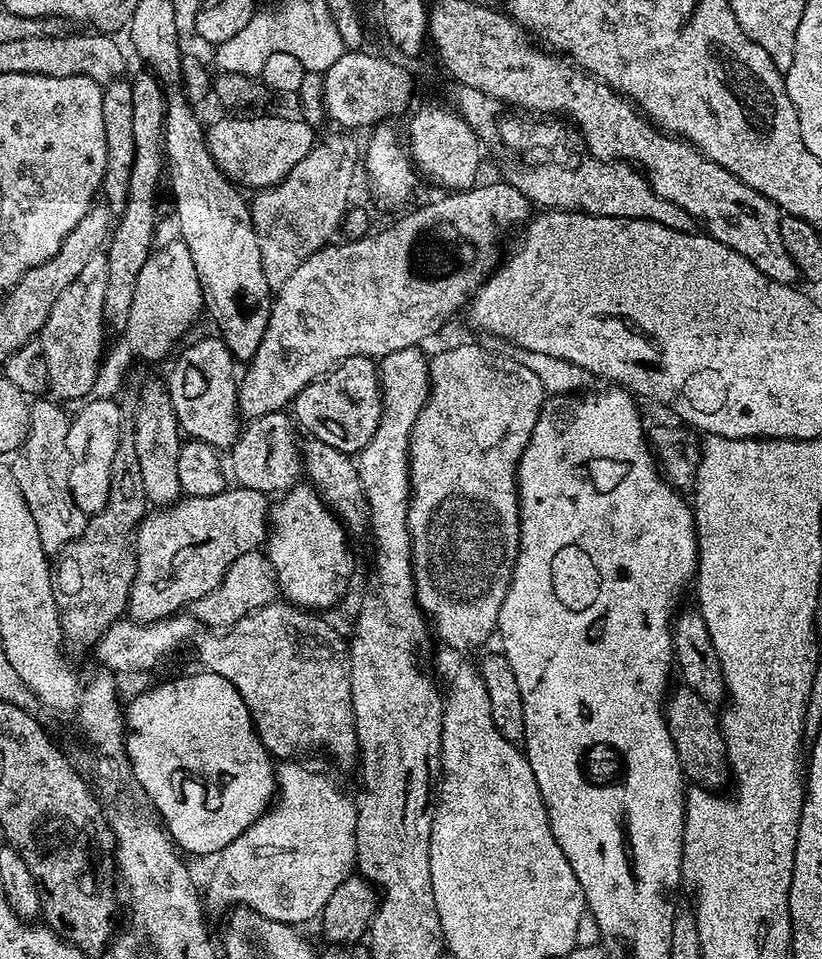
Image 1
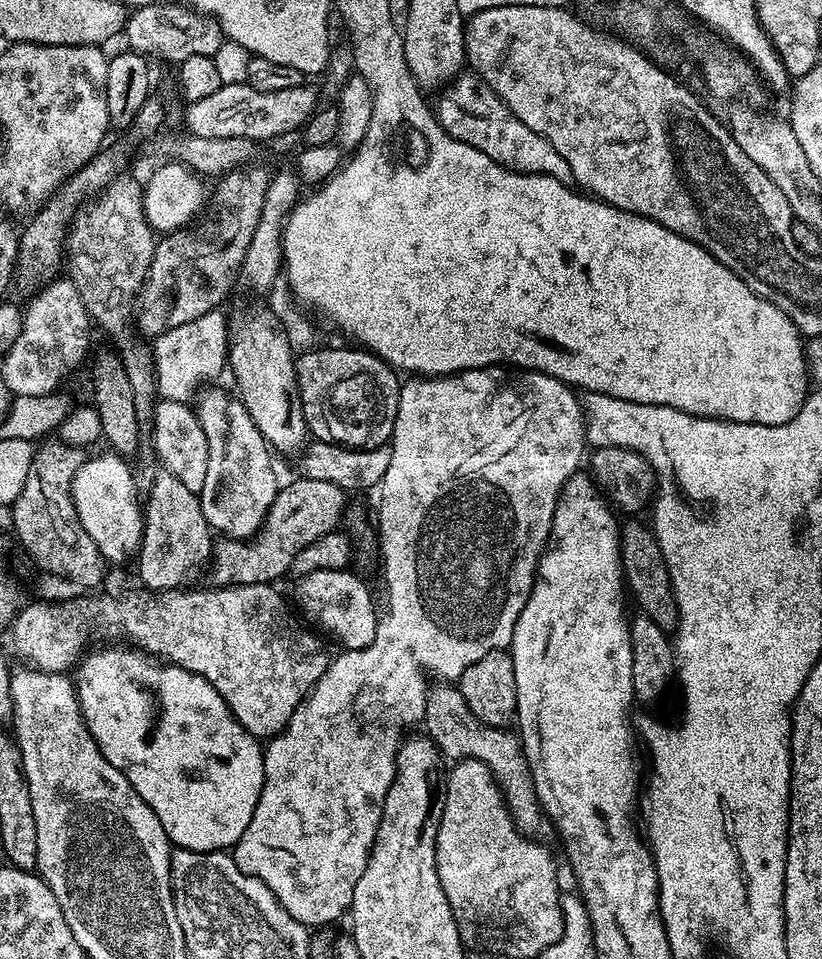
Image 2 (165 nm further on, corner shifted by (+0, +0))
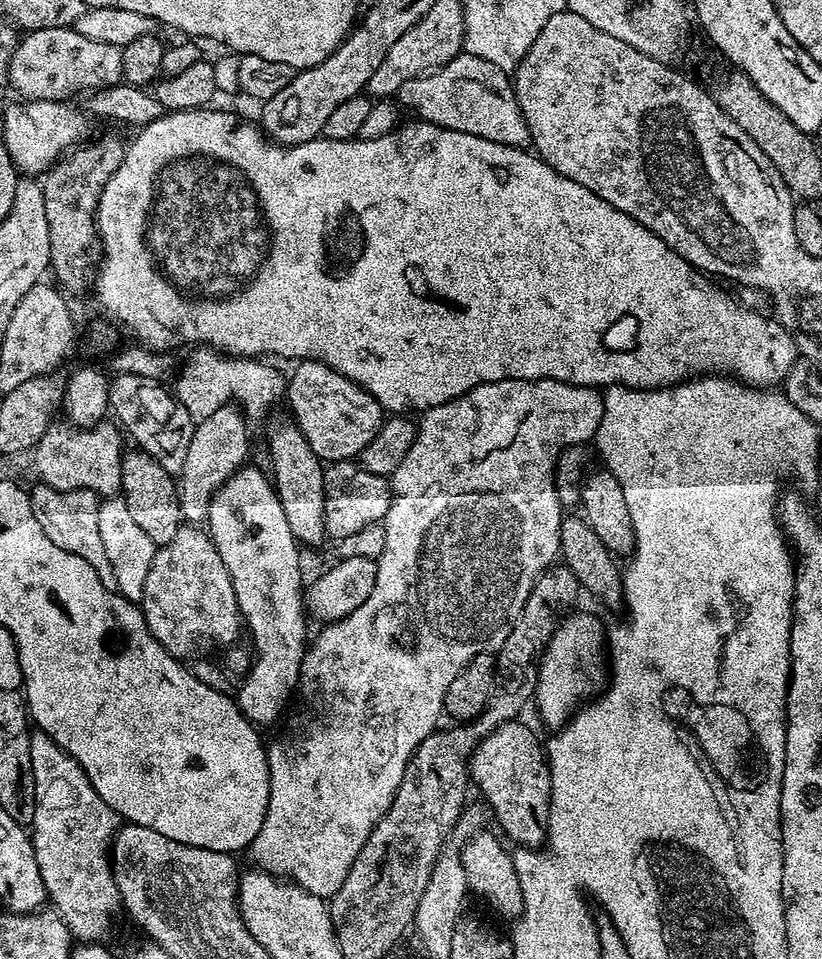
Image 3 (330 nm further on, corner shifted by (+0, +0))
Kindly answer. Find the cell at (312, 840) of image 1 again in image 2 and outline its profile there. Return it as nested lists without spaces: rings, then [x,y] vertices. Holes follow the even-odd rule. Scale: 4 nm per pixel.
[[[508,366],[471,368],[465,372],[456,372],[453,376],[408,378],[401,383],[390,441],[390,467],[378,486],[380,509],[376,516],[374,512],[374,520],[378,525],[378,561],[380,560],[380,568],[384,571],[384,604],[382,600],[382,611],[376,622],[374,638],[370,646],[341,651],[341,656],[333,655],[328,661],[326,674],[316,680],[316,685],[308,691],[304,702],[296,707],[288,725],[278,736],[267,741],[260,801],[258,806],[254,806],[254,818],[250,818],[250,826],[246,826],[242,838],[230,852],[243,872],[270,886],[278,902],[299,924],[328,926],[324,924],[334,923],[343,912],[345,915],[351,909],[354,886],[358,886],[358,878],[362,878],[362,870],[366,870],[368,865],[370,850],[374,846],[374,838],[378,834],[384,813],[386,794],[396,777],[398,750],[406,733],[412,730],[407,728],[412,728],[415,724],[417,727],[424,718],[430,687],[430,680],[424,677],[424,672],[437,672],[441,681],[456,682],[466,666],[474,666],[474,662],[478,662],[478,658],[483,658],[485,654],[490,654],[490,650],[507,649],[511,645],[514,626],[536,581],[540,553],[544,551],[552,535],[552,519],[560,500],[560,491],[571,476],[581,471],[580,459],[583,461],[586,456],[585,419],[581,397],[569,385],[553,376],[531,370],[513,370]]]

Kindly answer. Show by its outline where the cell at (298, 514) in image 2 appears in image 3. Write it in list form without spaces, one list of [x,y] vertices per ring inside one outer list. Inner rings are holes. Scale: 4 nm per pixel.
[[[355,459],[338,460],[331,465],[330,479],[324,489],[324,527],[329,537],[338,542],[358,534],[371,524],[383,521],[392,505],[392,485],[385,477],[370,474]]]

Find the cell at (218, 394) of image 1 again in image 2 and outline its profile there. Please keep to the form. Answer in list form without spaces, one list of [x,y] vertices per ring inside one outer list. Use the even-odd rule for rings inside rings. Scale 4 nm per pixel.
[[[205,387],[199,393],[194,404],[198,422],[202,422],[202,431],[206,433],[206,446],[208,447],[206,483],[198,493],[202,514],[206,514],[206,522],[212,527],[213,533],[233,540],[247,540],[255,537],[259,532],[278,491],[276,468],[272,465],[274,452],[262,438],[258,426],[254,426],[254,418],[250,418],[246,406],[239,398],[231,391],[228,393],[220,388],[207,388]]]

